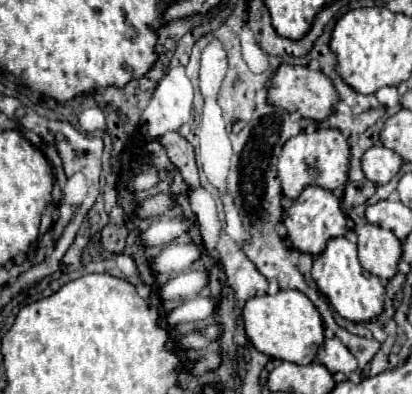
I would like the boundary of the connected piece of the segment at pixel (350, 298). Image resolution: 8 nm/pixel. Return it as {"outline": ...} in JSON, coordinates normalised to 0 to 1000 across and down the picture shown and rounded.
{"outline":[[[816,602],[796,612],[791,637],[762,662],[757,678],[757,708],[767,713],[782,749],[791,749],[796,769],[811,779],[811,789],[854,815],[854,820],[888,820],[913,810],[932,789],[932,723],[917,703],[903,703],[874,662],[869,662],[869,632],[864,617],[845,602]]]}

